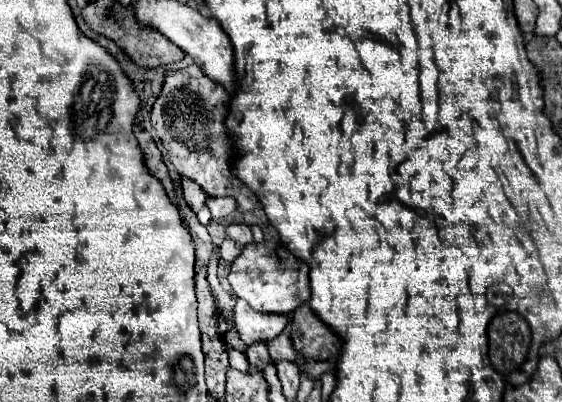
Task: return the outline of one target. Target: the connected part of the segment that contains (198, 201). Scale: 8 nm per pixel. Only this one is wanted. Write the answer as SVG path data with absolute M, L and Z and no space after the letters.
M182 178L182 190L184 190L184 198L186 198L188 206L194 212L198 212L204 206L204 202L206 202L204 192L200 192L198 184L192 184L192 180L184 180L184 178Z

